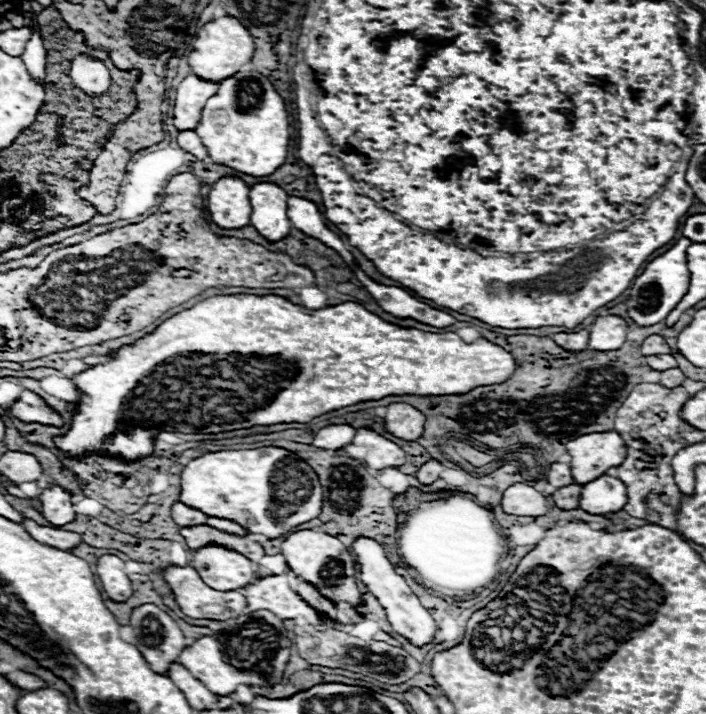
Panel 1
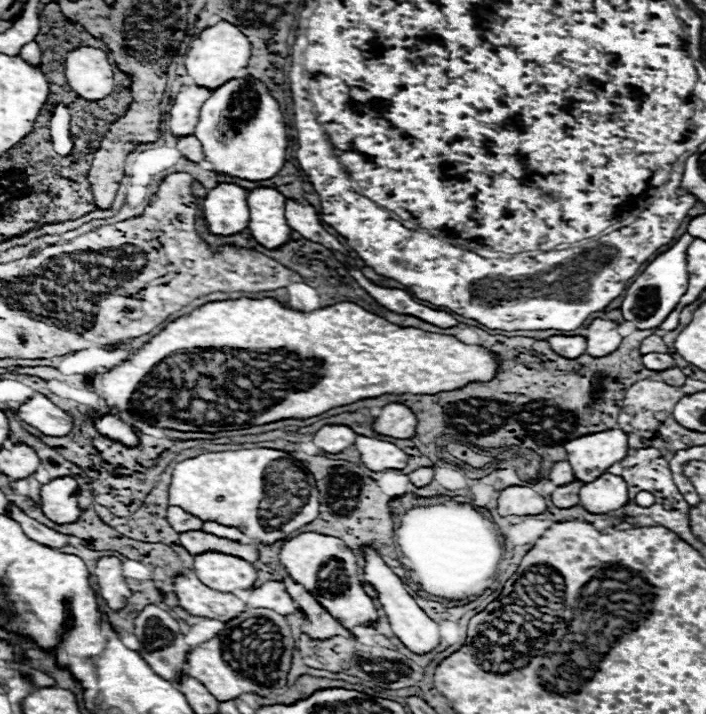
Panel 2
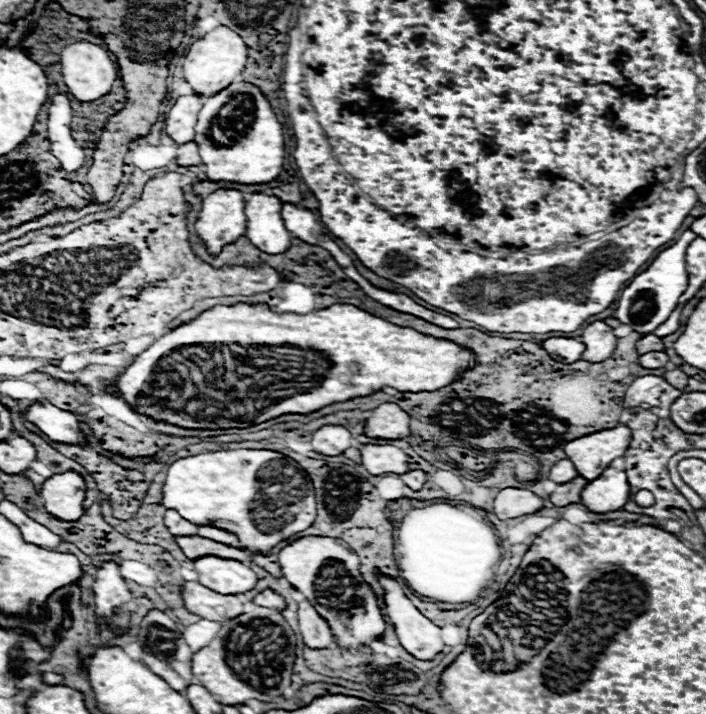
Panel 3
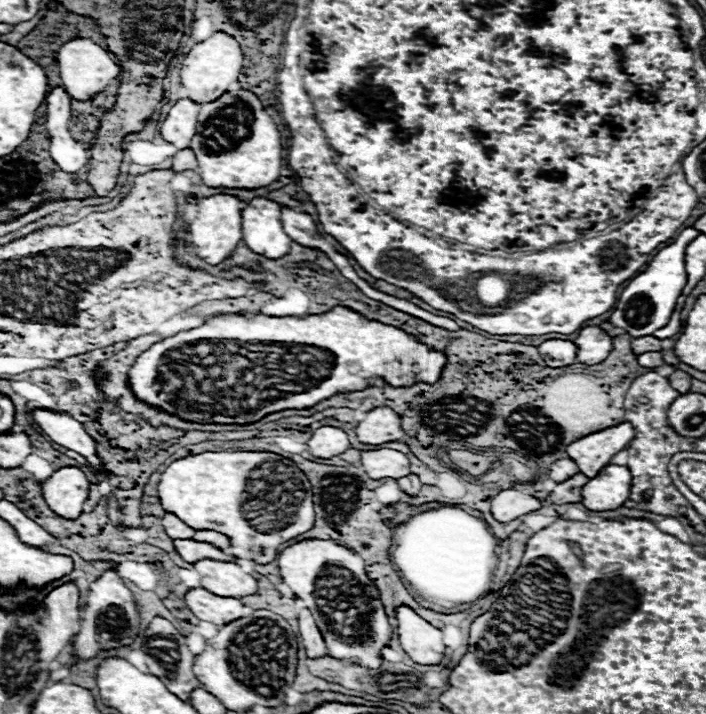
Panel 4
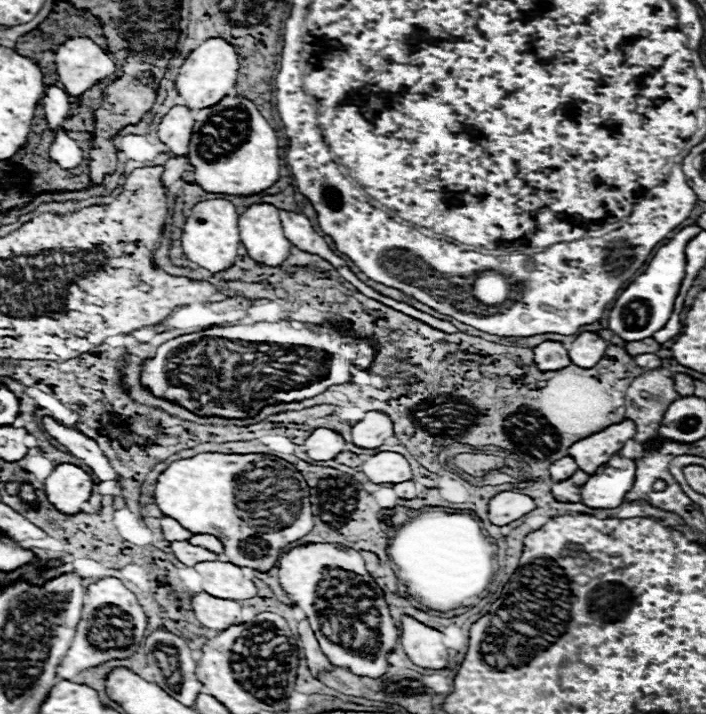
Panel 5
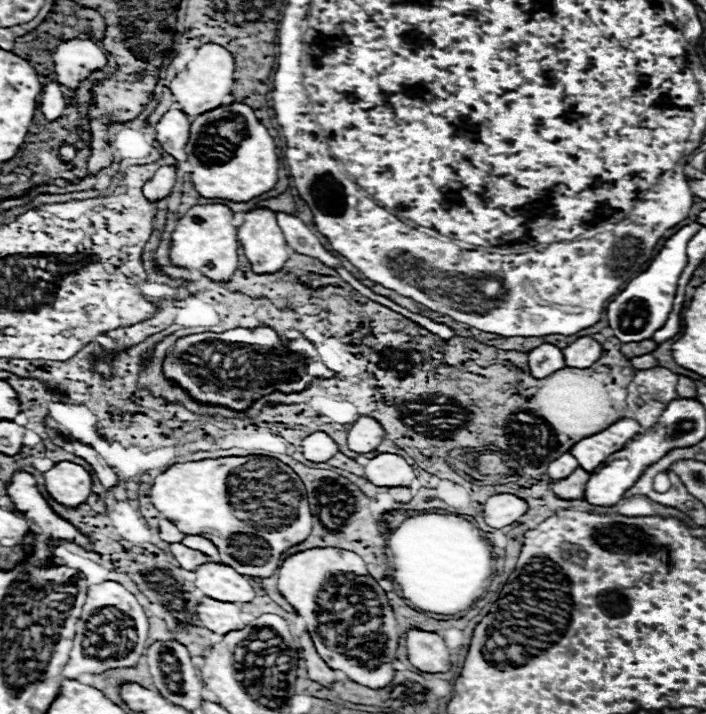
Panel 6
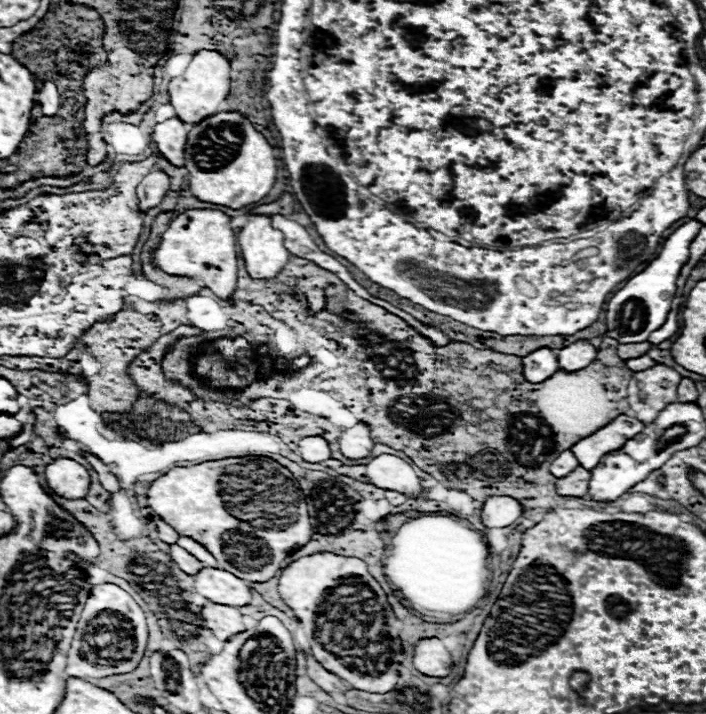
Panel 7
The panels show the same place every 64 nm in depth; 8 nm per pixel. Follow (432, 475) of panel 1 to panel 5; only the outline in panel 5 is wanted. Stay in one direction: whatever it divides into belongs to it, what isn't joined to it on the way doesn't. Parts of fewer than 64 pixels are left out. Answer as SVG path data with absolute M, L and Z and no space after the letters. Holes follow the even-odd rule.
M400 482L400 484L394 486L394 490L396 490L396 496L404 498L404 500L412 500L416 496L412 482Z

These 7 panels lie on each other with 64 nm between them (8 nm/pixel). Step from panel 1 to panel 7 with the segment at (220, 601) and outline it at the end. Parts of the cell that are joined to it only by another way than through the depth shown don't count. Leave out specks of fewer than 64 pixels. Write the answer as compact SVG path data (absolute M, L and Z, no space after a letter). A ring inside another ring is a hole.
M208 602L202 608L202 618L206 622L206 628L210 628L214 636L222 642L232 638L232 634L242 634L246 630L244 616L234 606Z

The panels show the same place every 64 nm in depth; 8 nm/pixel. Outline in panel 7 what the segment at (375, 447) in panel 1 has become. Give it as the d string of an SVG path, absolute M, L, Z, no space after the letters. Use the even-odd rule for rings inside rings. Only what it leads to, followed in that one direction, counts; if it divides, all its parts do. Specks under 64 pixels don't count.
M392 454L372 458L370 464L366 466L366 474L376 488L396 490L408 498L418 498L422 492L420 480L412 470L412 466Z

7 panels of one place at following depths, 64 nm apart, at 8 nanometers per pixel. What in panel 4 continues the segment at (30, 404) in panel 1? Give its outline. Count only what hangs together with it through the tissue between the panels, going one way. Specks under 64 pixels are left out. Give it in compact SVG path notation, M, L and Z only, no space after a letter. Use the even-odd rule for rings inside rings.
M34 410L32 418L52 442L84 456L94 472L104 472L102 460L96 456L96 442L84 432L80 422L68 414L56 414L50 410Z

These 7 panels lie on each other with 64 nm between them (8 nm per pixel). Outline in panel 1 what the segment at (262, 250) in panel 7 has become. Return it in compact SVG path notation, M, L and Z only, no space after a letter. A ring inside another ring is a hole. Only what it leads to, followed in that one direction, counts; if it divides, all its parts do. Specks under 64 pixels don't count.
M256 184L250 188L250 226L256 228L260 236L270 242L278 242L286 238L292 224L286 216L288 210L288 194L276 184Z

